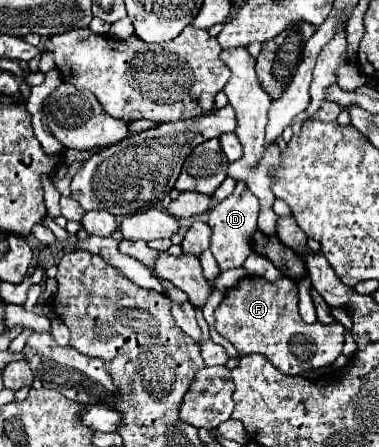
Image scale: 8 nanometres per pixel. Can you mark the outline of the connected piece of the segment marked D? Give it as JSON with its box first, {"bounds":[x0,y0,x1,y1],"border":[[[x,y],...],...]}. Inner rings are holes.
{"bounds":[209,182,259,270],"border":[[[237,182],[235,192],[211,208],[209,212],[209,226],[213,228],[211,252],[221,270],[241,268],[245,258],[253,252],[251,240],[253,240],[253,232],[257,232],[257,212],[259,212],[257,198],[249,192],[249,188],[243,182]]]}

